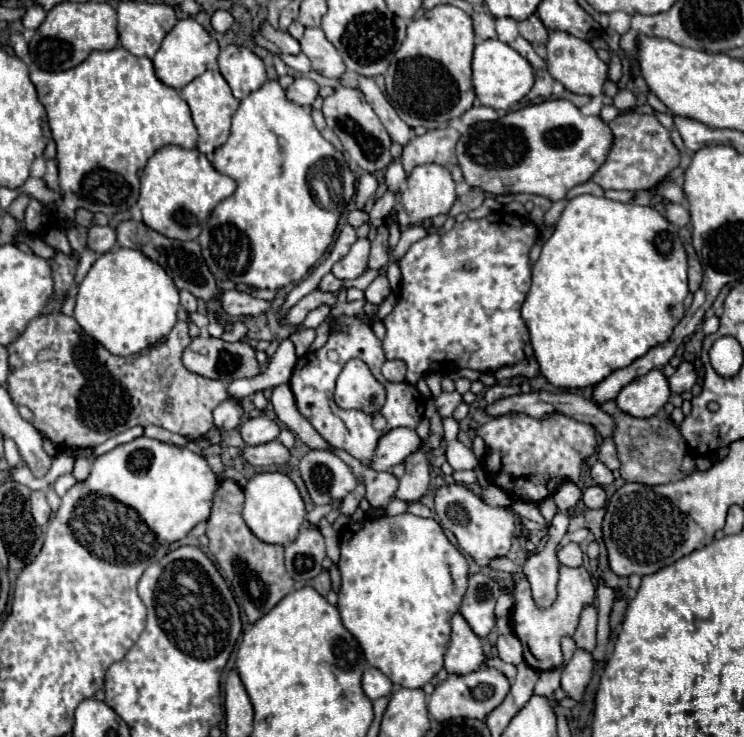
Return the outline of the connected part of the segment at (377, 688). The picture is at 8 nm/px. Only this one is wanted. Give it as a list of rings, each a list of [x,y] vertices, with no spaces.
[[[368,668],[362,676],[362,688],[370,700],[378,700],[392,692],[392,682],[378,668]]]

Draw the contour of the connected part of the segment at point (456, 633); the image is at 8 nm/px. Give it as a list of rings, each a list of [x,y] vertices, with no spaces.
[[[456,612],[450,622],[452,622],[452,640],[444,658],[446,672],[458,676],[476,672],[486,662],[480,638],[472,632],[462,614]]]

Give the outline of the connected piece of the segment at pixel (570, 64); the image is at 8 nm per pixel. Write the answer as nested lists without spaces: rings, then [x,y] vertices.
[[[552,32],[546,48],[548,48],[546,56],[548,72],[558,82],[562,82],[566,90],[586,96],[600,96],[604,92],[604,84],[608,82],[608,64],[598,58],[596,50],[586,40],[580,40],[568,32]]]

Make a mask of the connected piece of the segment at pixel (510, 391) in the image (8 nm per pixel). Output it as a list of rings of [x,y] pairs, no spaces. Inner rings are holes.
[[[494,384],[486,390],[484,398],[488,404],[500,400],[500,398],[506,398],[506,396],[514,396],[514,394],[520,394],[520,388],[518,386],[500,386],[500,384]]]

